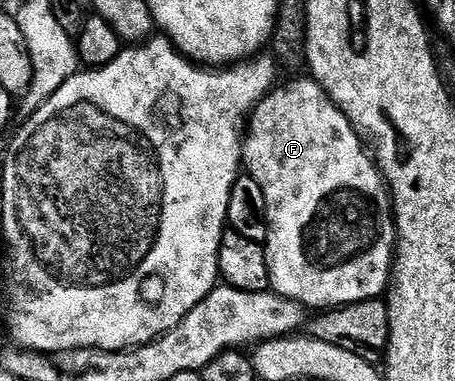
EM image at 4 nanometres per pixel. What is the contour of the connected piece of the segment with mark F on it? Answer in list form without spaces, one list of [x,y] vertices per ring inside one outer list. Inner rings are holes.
[[[306,79],[307,81],[295,81],[288,89],[282,89],[282,87],[276,88],[274,91],[267,94],[267,97],[255,108],[255,112],[249,121],[249,132],[245,139],[245,169],[256,183],[258,183],[262,189],[265,199],[267,200],[267,212],[269,214],[269,236],[265,242],[265,248],[267,256],[271,263],[271,283],[274,292],[280,293],[283,297],[288,297],[294,301],[300,301],[308,308],[317,308],[317,311],[330,311],[336,307],[342,307],[345,305],[356,305],[358,301],[374,301],[384,296],[383,292],[388,292],[389,282],[393,277],[393,250],[397,245],[397,237],[393,232],[393,198],[389,192],[389,186],[384,180],[383,174],[379,172],[378,164],[373,160],[372,154],[369,152],[368,146],[365,144],[364,138],[361,136],[358,129],[355,128],[355,124],[352,123],[350,118],[346,116],[342,107],[331,98],[327,90],[323,88],[320,82],[314,79]]]

